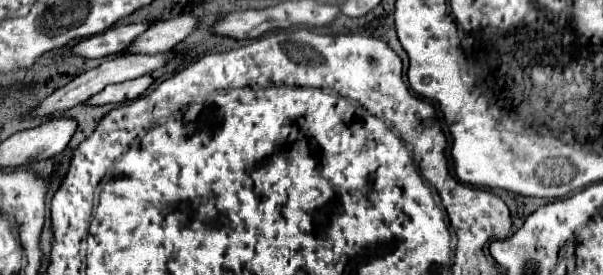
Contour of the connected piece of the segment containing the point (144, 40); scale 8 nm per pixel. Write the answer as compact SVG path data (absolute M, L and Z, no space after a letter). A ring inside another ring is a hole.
M175 16L171 20L151 24L123 54L157 54L167 52L181 40L185 40L197 28L195 16Z

